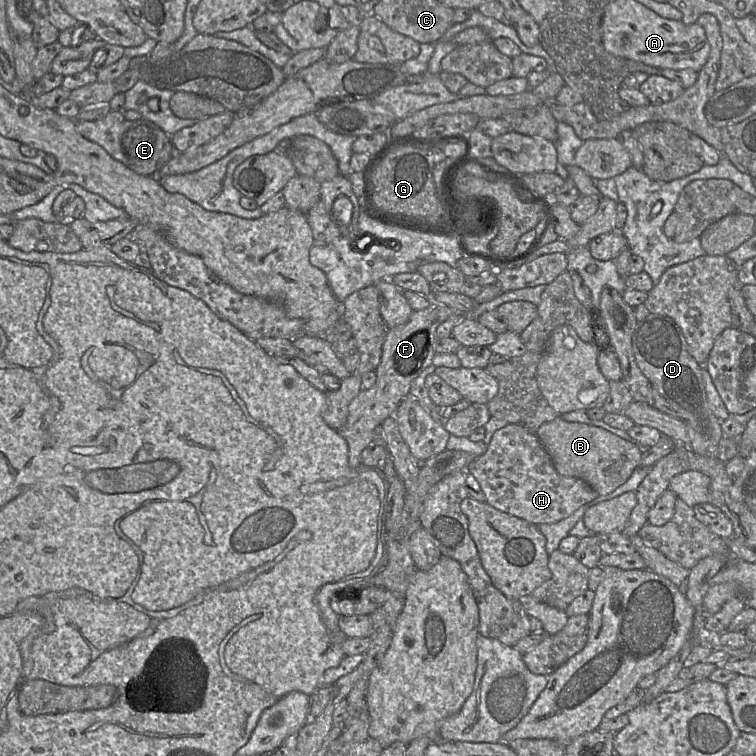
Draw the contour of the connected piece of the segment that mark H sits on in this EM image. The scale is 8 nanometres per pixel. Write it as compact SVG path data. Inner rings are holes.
M517 424L497 430L486 452L468 466L479 482L487 503L532 524L552 524L573 514L599 495L584 480L560 475L536 434Z

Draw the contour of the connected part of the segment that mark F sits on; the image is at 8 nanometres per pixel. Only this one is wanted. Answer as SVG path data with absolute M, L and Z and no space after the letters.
M437 302L419 311L413 311L410 319L392 329L389 329L383 344L381 362L377 367L377 381L374 387L361 390L348 407L348 418L343 427L336 430L342 436L349 449L348 463L351 468L361 466L361 453L375 439L375 429L393 417L399 404L410 394L412 383L421 372L433 364L436 354L436 330L438 326L455 314L461 314L456 309Z

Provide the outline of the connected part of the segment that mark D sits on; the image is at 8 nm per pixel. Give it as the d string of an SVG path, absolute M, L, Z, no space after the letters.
M649 313L644 320L637 322L632 336L632 349L638 367L652 387L658 390L688 425L690 436L688 447L702 456L718 456L720 454L720 442L724 438L721 421L710 409L702 378L702 366L689 354L686 340L677 323L665 314Z

